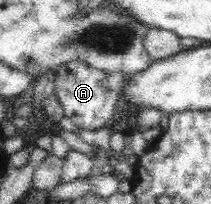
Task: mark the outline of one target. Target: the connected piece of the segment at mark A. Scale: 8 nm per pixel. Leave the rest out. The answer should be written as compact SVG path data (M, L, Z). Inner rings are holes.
M71 61L56 70L52 94L61 103L65 118L69 118L80 129L99 130L113 116L119 102L119 92L125 86L128 76L123 73L101 72L81 61Z

